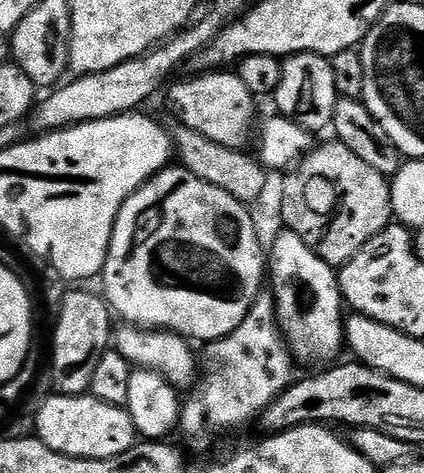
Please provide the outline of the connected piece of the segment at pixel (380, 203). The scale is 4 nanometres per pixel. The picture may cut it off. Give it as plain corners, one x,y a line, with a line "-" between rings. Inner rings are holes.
330,141
322,147
314,146
284,178
284,226
303,237
303,245
334,269
349,263
393,219
390,180
342,143

